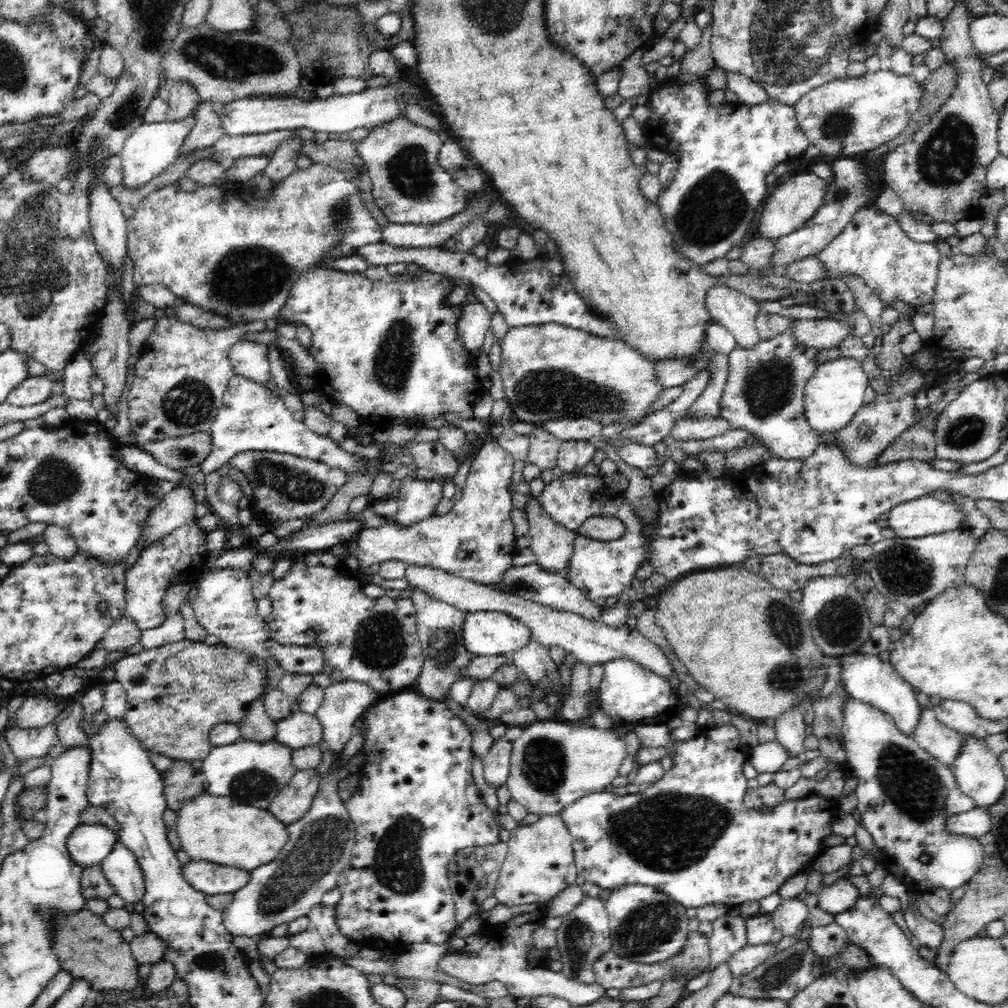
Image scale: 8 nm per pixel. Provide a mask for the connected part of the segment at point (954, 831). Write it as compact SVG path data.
M973 807L968 812L949 816L945 821L945 830L952 835L966 835L968 838L980 838L992 826L990 811Z

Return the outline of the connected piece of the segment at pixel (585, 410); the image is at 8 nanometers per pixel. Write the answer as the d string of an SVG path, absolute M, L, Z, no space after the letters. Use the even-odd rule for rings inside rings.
M550 323L509 328L501 342L499 373L505 398L509 401L514 419L518 421L537 426L545 420L591 418L609 426L640 420L646 415L648 406L658 400L665 388L658 383L654 363L616 338L594 336L586 331Z

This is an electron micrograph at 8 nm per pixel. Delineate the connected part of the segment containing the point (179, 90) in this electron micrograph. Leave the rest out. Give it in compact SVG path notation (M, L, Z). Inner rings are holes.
M165 80L164 85L168 94L168 116L166 119L179 121L194 114L200 102L196 87L188 82Z

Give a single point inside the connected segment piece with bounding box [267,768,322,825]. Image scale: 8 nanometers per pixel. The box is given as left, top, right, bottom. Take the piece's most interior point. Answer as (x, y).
(293, 802)

